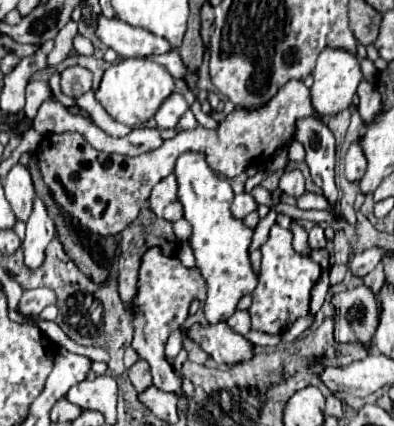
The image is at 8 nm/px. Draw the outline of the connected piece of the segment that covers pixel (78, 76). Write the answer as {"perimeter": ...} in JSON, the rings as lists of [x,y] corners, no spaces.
{"perimeter":[[[68,66],[64,72],[62,72],[62,92],[66,96],[72,96],[72,98],[78,98],[86,92],[92,90],[92,72],[82,68],[82,66]]]}

